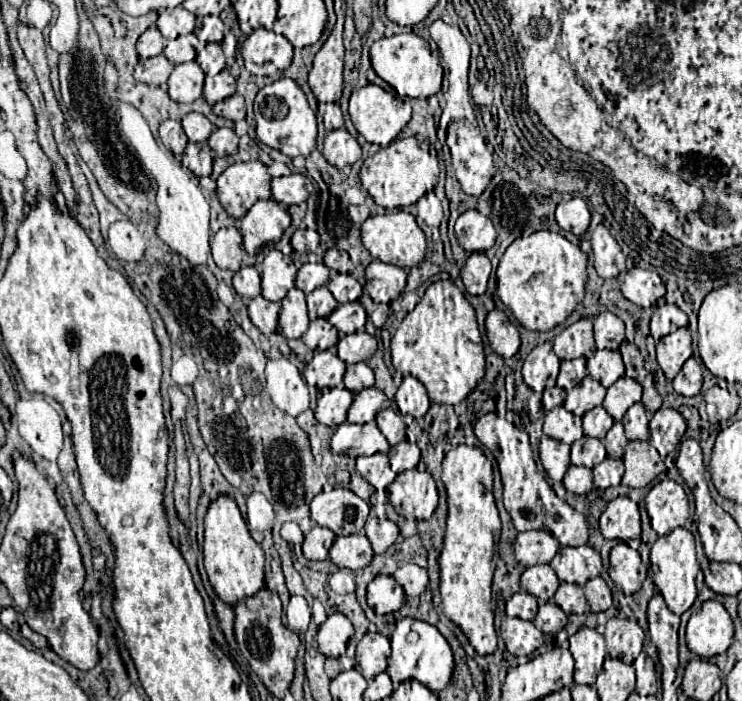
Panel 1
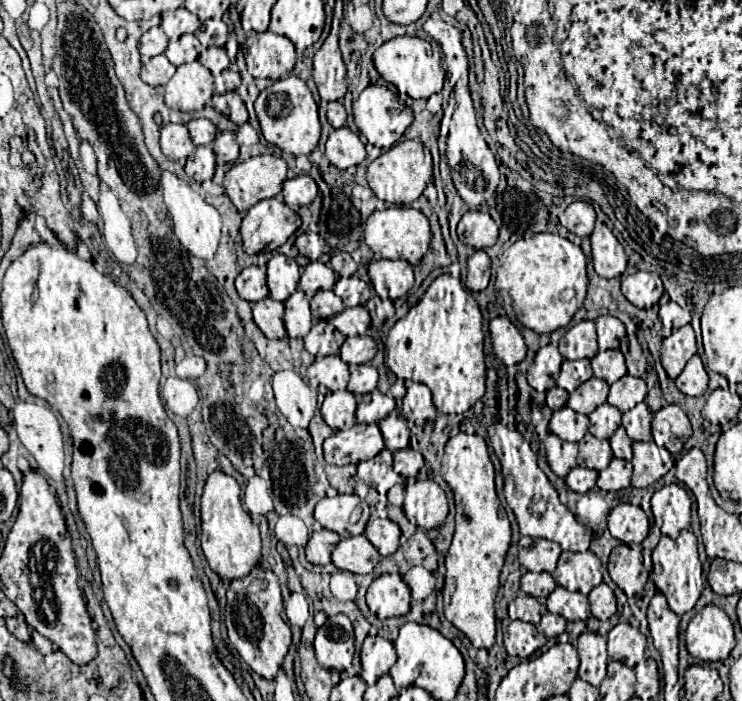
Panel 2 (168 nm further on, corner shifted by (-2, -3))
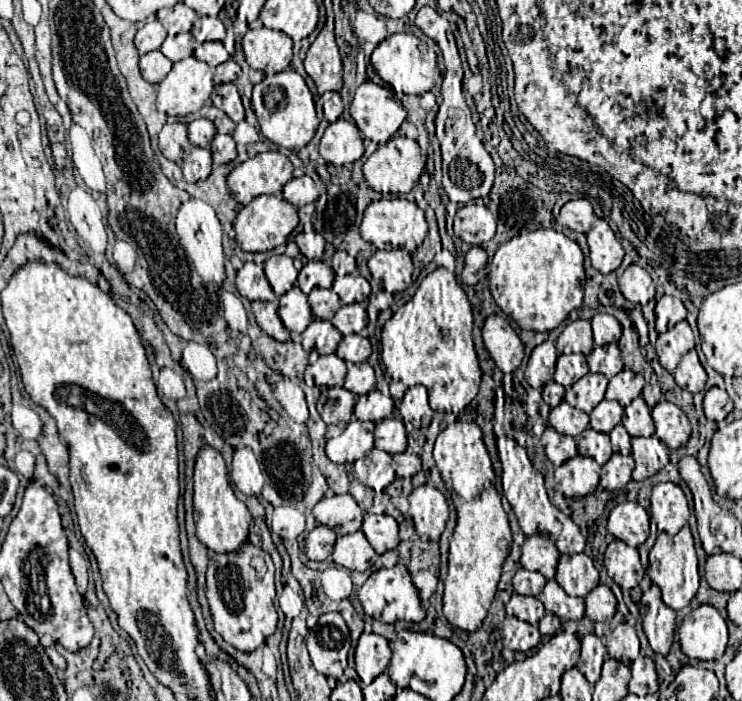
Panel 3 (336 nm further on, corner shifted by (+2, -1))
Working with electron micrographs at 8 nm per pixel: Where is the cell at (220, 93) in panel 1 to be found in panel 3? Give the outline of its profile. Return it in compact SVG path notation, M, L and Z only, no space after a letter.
M232 58L216 68L216 78L218 78L220 82L236 82L238 74L240 74L240 66L238 66Z

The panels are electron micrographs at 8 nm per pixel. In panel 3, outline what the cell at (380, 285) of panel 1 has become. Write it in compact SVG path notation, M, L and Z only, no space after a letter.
M378 250L368 260L368 268L372 280L386 292L402 292L412 284L412 258L406 250Z

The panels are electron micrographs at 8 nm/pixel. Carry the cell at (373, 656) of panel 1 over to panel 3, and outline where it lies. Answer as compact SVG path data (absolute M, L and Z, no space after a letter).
M362 634L356 646L356 672L364 684L370 684L378 674L382 674L390 662L390 646L384 636Z

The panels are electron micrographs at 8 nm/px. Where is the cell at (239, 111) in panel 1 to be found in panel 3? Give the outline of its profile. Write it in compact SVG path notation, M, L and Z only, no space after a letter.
M220 84L212 92L212 104L224 110L234 122L244 120L244 107L234 84Z

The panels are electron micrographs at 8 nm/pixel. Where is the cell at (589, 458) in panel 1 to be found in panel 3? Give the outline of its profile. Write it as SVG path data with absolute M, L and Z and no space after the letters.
M586 428L582 434L578 434L576 438L578 444L578 454L582 456L590 456L594 458L600 466L608 462L608 458L612 456L612 448L610 448L610 438L608 434L596 432L592 428Z

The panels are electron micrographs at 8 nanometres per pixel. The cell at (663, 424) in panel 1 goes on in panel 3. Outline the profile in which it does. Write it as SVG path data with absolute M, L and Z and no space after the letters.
M662 400L652 408L652 418L656 426L656 436L668 446L668 448L680 448L690 438L690 422L684 416L684 412L668 402Z

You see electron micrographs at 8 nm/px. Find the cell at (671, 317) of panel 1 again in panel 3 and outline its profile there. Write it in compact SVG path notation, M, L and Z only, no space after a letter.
M664 295L657 300L654 311L656 316L655 328L659 334L685 320L687 316L687 309L682 301L669 295Z

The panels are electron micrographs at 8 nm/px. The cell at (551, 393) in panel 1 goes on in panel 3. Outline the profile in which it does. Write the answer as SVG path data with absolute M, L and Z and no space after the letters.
M550 380L542 389L542 398L550 408L558 406L564 400L564 396L565 389L554 380Z

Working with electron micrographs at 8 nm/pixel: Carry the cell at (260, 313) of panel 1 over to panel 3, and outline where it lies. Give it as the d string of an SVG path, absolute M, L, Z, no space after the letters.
M278 300L272 302L252 302L252 314L258 326L278 342L290 340L290 332L284 328L282 320L278 318Z

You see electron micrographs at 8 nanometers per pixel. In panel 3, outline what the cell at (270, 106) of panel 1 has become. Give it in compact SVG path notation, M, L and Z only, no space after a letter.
M286 68L284 72L278 72L274 76L266 76L260 84L256 84L252 92L252 108L256 112L264 138L274 142L276 146L282 146L288 150L300 150L316 134L318 116L314 110L312 94L304 78L292 68Z

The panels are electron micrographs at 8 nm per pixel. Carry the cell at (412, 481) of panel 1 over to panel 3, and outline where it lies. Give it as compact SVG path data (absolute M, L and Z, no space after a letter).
M422 484L412 490L409 513L422 540L438 540L448 520L448 504L440 490L430 484Z

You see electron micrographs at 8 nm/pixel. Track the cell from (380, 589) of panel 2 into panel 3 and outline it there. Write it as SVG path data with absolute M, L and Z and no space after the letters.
M396 564L394 568L382 568L382 570L372 572L370 578L364 582L364 586L360 588L358 598L362 602L366 616L382 620L382 622L396 622L396 620L420 622L424 618L424 610L420 606L420 598L412 584L410 572L402 564Z

